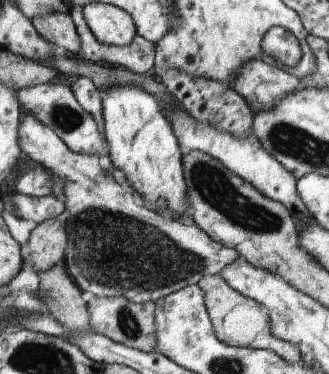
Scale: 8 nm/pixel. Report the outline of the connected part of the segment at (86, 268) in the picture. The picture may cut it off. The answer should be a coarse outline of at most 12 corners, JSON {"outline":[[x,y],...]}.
{"outline":[[22,115],[63,180],[64,266],[95,296],[157,302],[242,255],[148,209],[95,153]]}

